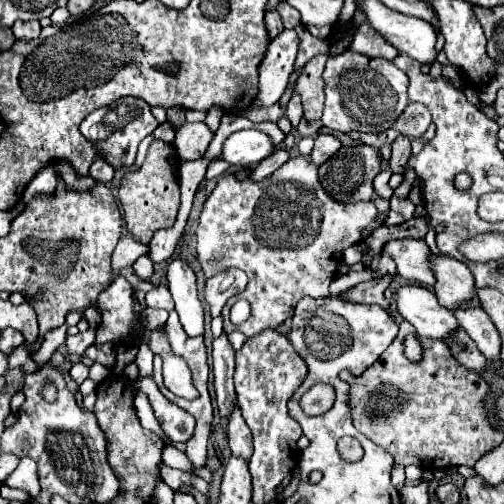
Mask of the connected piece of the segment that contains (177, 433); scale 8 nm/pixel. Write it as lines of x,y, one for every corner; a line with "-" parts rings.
142,378
140,390
148,396
150,406
154,410
154,416
160,422
160,428
164,430
164,434
172,442
188,442
188,438
192,438
192,432
194,432
194,418
186,410
172,404
158,390
158,386
152,378

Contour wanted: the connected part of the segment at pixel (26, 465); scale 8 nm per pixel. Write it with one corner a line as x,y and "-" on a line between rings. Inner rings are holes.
24,456
18,464
18,468
4,480
6,486
10,488
20,488
28,492
28,496
38,496
40,486
38,486
38,464
32,462
32,458

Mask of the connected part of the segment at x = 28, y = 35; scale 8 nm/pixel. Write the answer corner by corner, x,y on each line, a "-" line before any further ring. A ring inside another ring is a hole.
32,20
32,22
16,22
16,24
12,26
12,30
14,30
14,36
16,36
18,40
30,42
30,40
36,40
36,38
40,36
42,26
40,26
38,20

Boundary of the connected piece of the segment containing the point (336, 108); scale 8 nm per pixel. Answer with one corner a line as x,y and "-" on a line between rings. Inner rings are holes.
346,50
340,56
330,56
324,70
326,106
322,122
336,132
380,134
388,130
408,106
408,78
390,60
368,58
-
374,70
374,74
366,72

